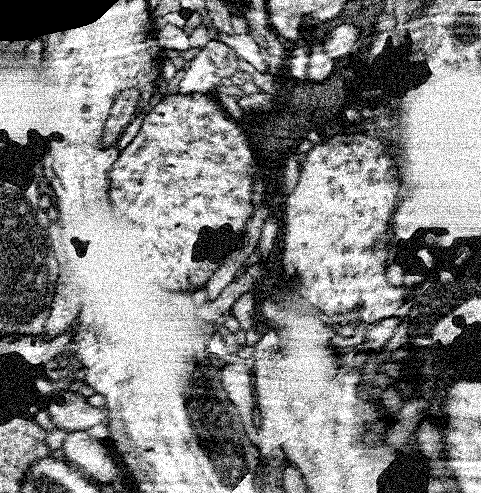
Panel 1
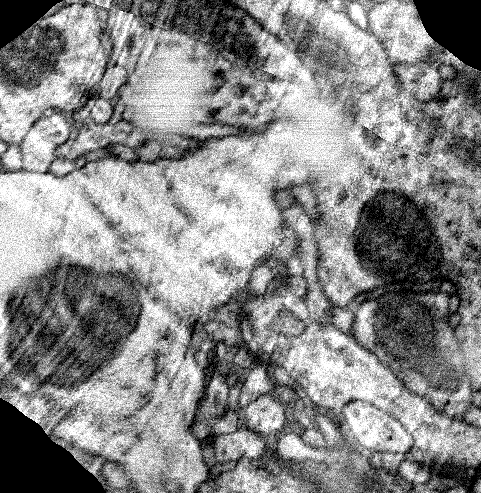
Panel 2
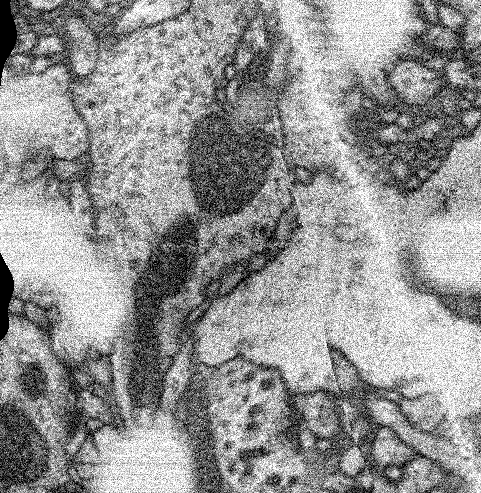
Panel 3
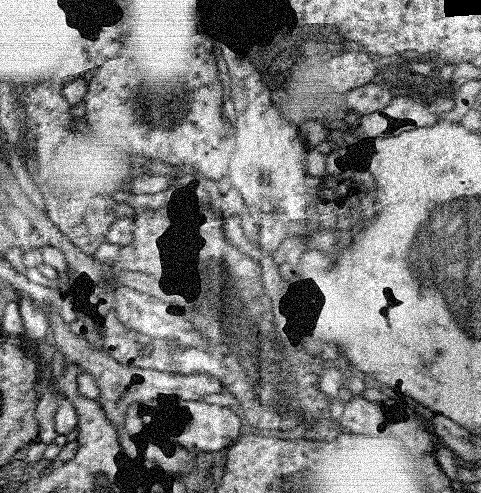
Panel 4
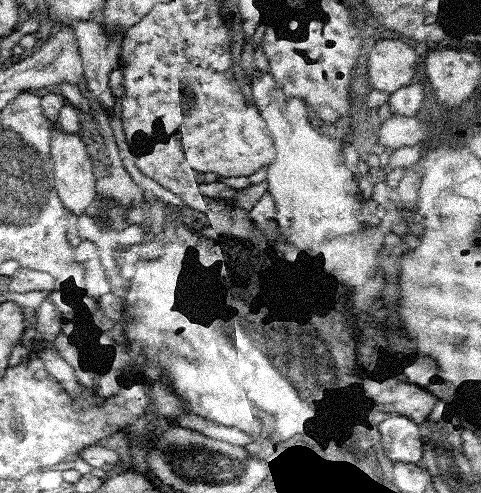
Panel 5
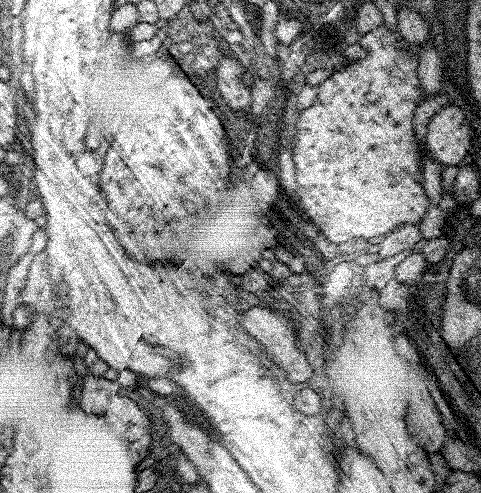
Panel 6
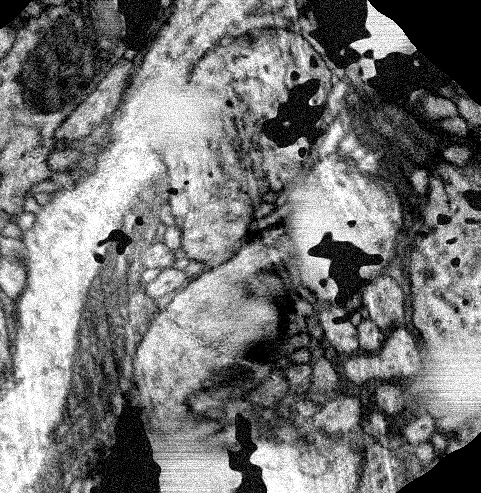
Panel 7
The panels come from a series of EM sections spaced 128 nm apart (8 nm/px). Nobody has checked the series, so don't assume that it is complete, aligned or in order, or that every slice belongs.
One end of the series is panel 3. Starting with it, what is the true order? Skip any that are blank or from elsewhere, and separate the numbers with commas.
3, 2, 4, 5, 7, 1, 6

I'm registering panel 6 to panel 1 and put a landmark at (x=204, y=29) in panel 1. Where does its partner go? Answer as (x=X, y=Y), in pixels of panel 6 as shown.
(x=171, y=3)

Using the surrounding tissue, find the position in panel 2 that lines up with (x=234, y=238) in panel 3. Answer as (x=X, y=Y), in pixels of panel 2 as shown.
(x=343, y=197)

